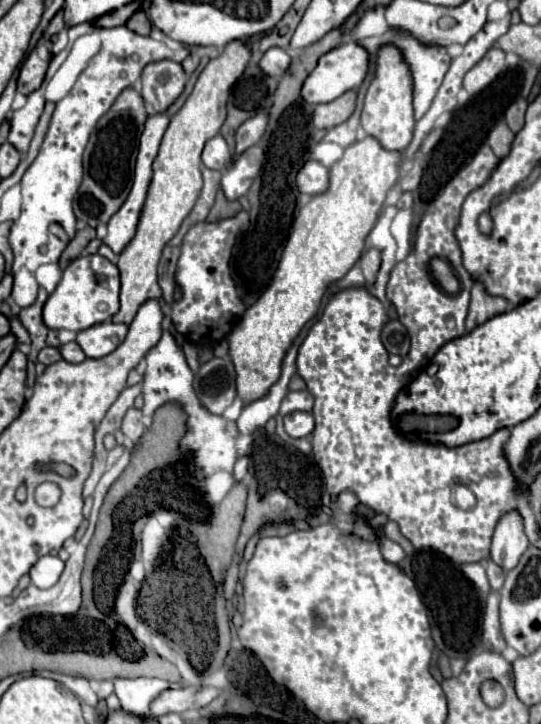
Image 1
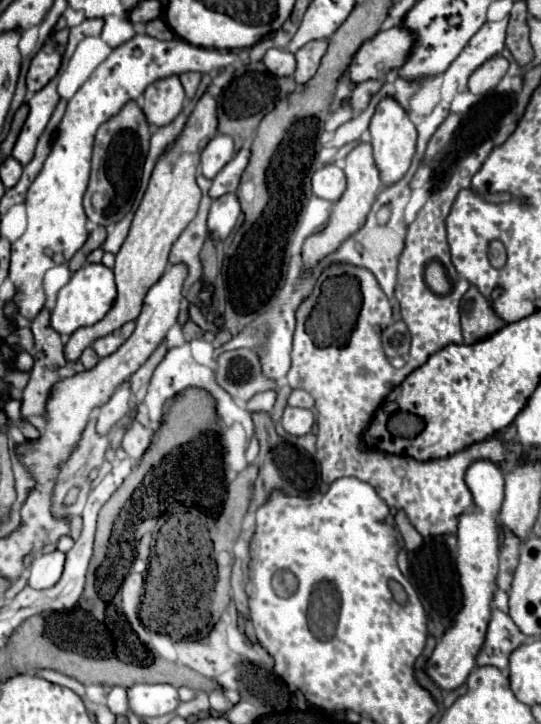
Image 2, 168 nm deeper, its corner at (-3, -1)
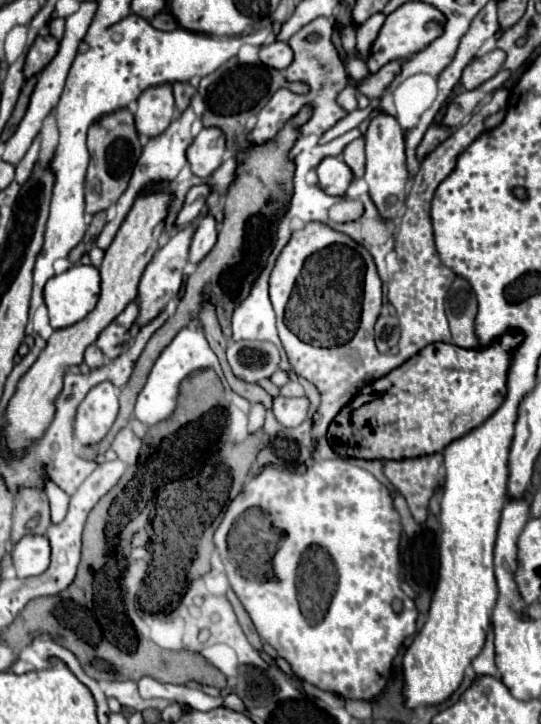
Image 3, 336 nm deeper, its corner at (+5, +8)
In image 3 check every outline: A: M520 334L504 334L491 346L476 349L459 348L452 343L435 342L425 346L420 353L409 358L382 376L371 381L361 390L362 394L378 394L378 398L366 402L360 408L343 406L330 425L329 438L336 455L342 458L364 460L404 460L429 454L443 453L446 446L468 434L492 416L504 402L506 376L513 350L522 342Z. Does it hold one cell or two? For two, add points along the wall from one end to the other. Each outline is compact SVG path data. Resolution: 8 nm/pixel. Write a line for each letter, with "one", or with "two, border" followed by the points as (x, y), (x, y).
A: one

